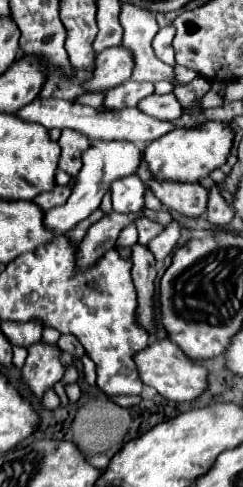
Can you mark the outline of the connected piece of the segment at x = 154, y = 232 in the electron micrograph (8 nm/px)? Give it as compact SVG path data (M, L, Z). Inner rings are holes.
M143 215L137 217L137 221L133 221L133 225L137 227L137 231L139 231L139 243L143 243L143 245L147 245L153 237L157 237L165 229L165 225L155 223L155 221L151 221L151 219L143 217Z

